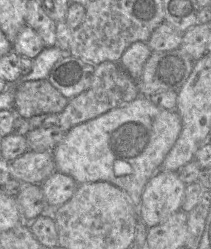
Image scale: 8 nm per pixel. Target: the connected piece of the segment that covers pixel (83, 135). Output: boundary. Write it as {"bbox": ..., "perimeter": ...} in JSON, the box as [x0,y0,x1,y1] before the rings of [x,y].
{"bbox":[53,95,182,222],"perimeter":[[[140,95],[128,104],[73,127],[53,150],[56,170],[71,176],[79,185],[105,181],[119,187],[130,197],[137,222],[143,190],[160,170],[181,131],[182,119],[177,109],[158,107],[150,98]]]}

